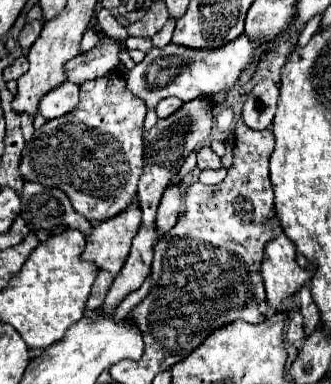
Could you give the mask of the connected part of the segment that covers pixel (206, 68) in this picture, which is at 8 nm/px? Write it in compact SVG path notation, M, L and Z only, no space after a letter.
M245 35L237 37L233 43L213 49L213 51L191 51L187 47L177 47L169 43L163 49L153 49L137 63L125 77L127 89L141 99L149 109L155 109L159 101L167 97L179 97L181 101L193 101L197 97L209 97L219 91L229 91L239 79L241 71L253 61L253 57L265 57L273 43L253 45Z

